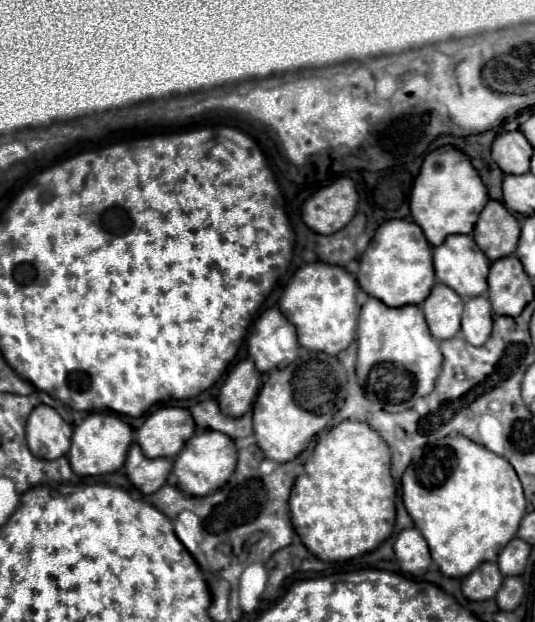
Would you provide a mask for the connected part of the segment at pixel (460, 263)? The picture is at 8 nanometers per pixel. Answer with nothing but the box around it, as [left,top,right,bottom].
[434,235,490,297]

